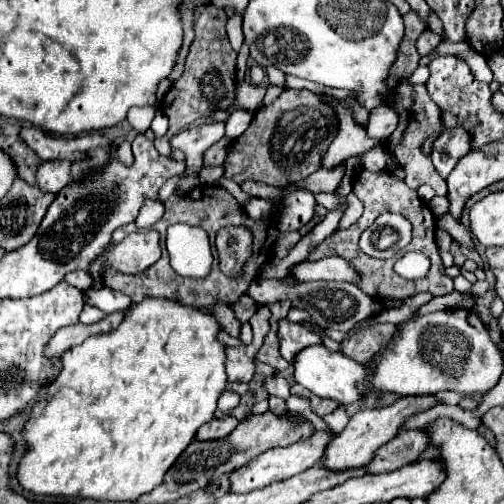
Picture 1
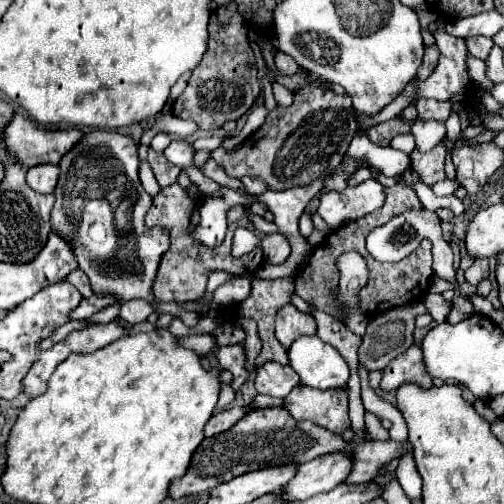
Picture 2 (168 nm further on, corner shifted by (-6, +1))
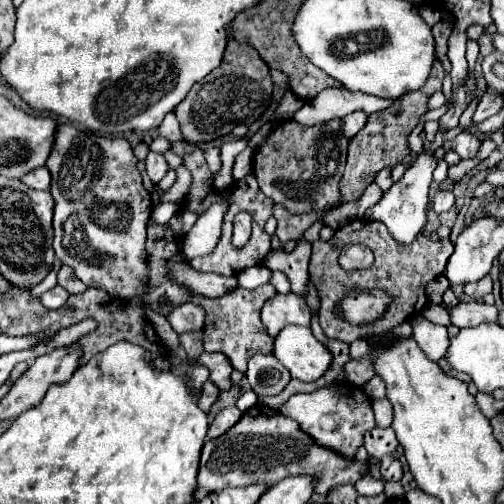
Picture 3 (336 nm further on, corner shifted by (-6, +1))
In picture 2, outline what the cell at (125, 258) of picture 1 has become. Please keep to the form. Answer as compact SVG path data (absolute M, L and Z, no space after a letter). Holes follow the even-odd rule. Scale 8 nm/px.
M85 132L61 158L59 170L53 192L57 202L51 212L51 230L71 244L77 266L87 274L93 292L99 296L115 296L121 302L145 300L155 306L155 312L173 314L186 326L194 327L198 314L183 310L175 302L157 302L151 290L169 240L167 230L147 228L143 222L151 206L151 196L139 182L137 142L119 132ZM93 192L103 192L103 196L93 198Z

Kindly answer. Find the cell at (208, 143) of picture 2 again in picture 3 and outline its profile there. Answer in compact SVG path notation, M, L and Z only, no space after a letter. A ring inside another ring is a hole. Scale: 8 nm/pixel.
M169 112L165 116L165 120L161 122L159 136L167 138L169 142L187 142L187 140L183 140L183 134L179 132L179 120L175 120L175 114L173 112Z

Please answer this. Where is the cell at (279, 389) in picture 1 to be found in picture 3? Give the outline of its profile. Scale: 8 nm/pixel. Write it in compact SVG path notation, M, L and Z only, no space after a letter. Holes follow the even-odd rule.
M255 354L249 360L245 376L257 396L279 394L291 380L287 368L283 368L273 354Z

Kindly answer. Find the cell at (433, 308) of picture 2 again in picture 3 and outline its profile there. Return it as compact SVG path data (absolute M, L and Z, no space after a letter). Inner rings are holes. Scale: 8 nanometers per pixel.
M471 300L471 302L459 302L457 306L445 306L447 314L451 316L451 324L465 328L465 326L477 326L483 322L495 322L497 318L497 308L487 306L483 302Z

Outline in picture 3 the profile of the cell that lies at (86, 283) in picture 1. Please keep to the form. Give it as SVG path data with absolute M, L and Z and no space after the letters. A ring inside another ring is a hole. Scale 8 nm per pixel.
M61 266L59 274L57 274L57 282L71 294L81 294L87 290L87 286L83 282L79 282L75 272L71 272L71 268L67 268L67 266Z

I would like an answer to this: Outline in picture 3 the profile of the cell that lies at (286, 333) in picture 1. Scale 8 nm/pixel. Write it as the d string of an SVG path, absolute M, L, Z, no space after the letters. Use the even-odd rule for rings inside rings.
M293 292L291 294L277 294L273 300L269 300L263 306L261 318L267 326L269 336L275 338L289 324L309 326L311 310L309 310L307 302Z

